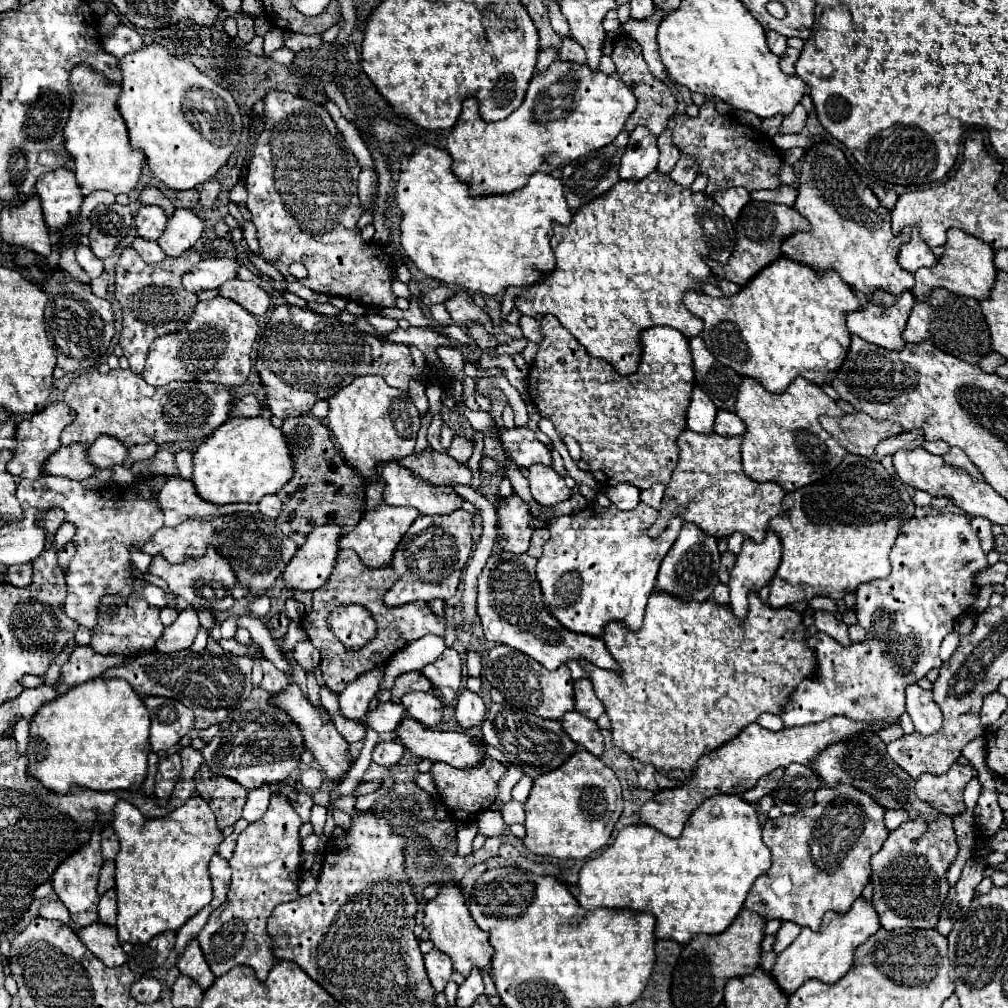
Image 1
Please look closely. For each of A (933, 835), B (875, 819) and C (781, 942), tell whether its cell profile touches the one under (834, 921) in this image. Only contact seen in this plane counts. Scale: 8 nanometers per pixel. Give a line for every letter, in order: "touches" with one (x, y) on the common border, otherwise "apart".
A: touches (876, 912)
B: touches (830, 911)
C: touches (791, 942)

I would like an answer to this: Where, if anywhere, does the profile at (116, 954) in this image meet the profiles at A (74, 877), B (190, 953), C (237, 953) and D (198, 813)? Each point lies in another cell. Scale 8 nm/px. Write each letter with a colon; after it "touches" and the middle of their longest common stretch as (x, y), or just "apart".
A: touches (87, 925)
B: apart
C: apart
D: touches (117, 936)

